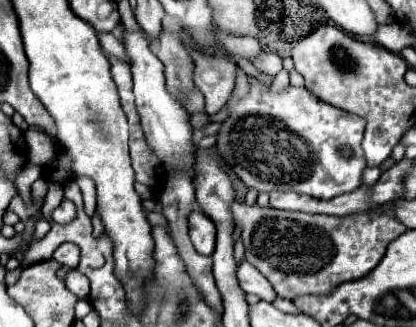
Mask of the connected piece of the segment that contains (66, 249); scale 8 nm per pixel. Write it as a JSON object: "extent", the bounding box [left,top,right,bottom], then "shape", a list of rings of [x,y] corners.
{"extent":[54,244,80,268],"shape":[[[60,244],[54,252],[54,260],[60,262],[62,266],[68,266],[68,268],[76,268],[78,262],[80,262],[80,250],[76,248],[76,244]]]}

